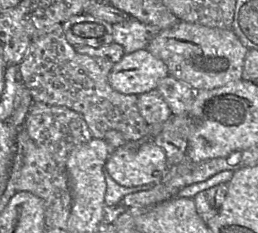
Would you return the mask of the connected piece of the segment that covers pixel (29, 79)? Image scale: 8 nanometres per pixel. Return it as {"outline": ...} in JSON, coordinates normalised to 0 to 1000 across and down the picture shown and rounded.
{"outline":[[[244,112],[205,120],[120,180],[93,258],[70,279],[89,365],[128,438],[244,455],[302,481],[329,511],[360,592],[399,597],[426,558],[473,571],[492,609],[574,592],[578,536],[535,472],[535,412],[461,399],[419,352],[442,275],[298,227],[260,176]]]}

